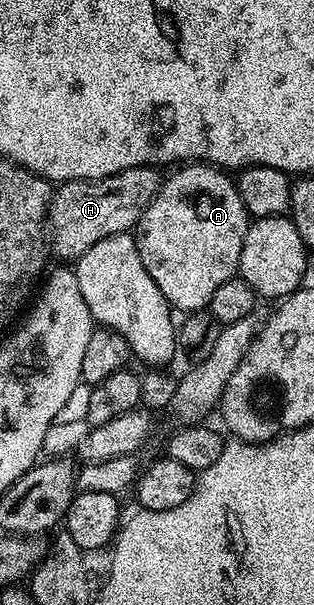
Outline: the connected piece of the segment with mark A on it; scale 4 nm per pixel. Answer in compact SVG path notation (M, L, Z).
M190 162L178 170L175 176L167 175L163 179L156 198L152 198L138 219L136 239L144 268L160 288L171 309L189 314L205 309L213 292L237 273L244 234L250 228L252 217L240 198L237 183L231 177L229 180L226 177L229 175L223 169L206 162Z

